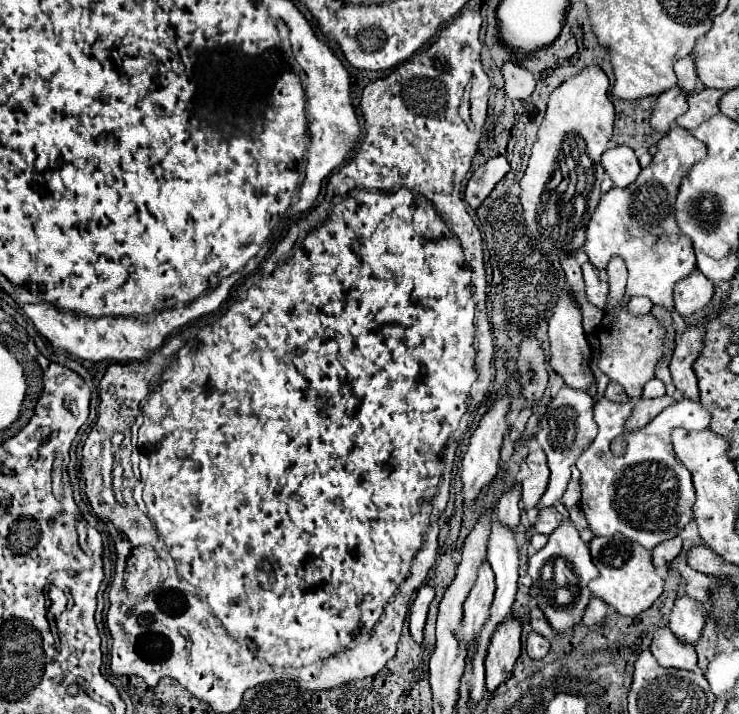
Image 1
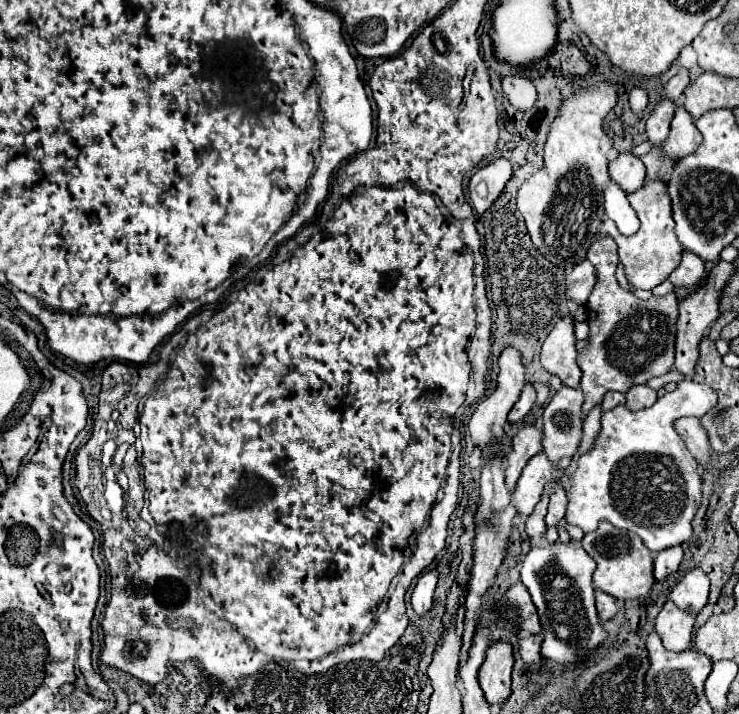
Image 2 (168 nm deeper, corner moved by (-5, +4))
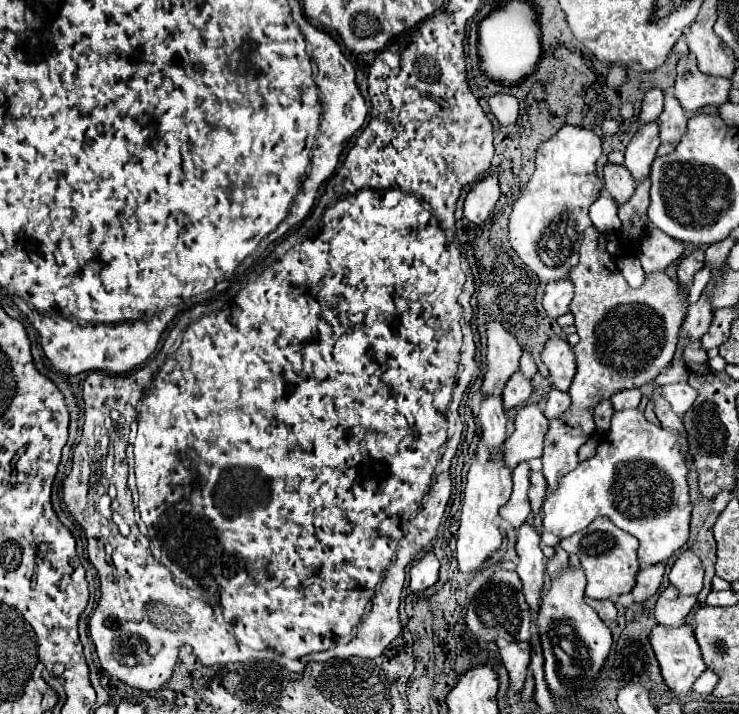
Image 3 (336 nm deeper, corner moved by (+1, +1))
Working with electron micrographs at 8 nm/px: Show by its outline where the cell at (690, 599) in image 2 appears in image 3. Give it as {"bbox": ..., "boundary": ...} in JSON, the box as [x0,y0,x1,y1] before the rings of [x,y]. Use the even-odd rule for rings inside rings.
{"bbox":[670,548,704,596],"boundary":[[[690,548],[684,550],[676,558],[670,570],[670,584],[674,584],[680,594],[690,596],[702,590],[702,578],[704,578],[704,568],[700,558]]]}

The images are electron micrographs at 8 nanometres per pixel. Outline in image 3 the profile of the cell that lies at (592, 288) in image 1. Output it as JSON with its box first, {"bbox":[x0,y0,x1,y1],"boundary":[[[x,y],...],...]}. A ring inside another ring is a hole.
{"bbox":[542,278,574,318],"boundary":[[[568,278],[548,282],[546,288],[544,288],[544,296],[542,296],[544,312],[550,318],[558,318],[558,316],[566,314],[572,296],[574,296],[574,286],[572,286],[572,282]]]}

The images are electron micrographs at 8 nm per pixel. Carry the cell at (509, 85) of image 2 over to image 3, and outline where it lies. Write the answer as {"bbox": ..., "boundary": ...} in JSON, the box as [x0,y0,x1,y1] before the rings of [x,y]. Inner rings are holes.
{"bbox":[488,94,518,126],"boundary":[[[494,94],[492,98],[488,98],[488,106],[492,116],[498,120],[498,124],[502,126],[510,126],[516,122],[518,118],[518,100],[514,96],[508,94]]]}

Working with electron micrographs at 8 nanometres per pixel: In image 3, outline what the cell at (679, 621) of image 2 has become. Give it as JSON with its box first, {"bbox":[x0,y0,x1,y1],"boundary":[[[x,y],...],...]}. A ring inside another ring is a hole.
{"bbox":[656,586,696,626],"boundary":[[[668,586],[656,602],[656,620],[658,624],[664,626],[682,626],[684,618],[688,616],[688,612],[692,610],[692,606],[696,604],[696,596],[682,596],[678,594],[678,590],[674,590],[674,586]]]}

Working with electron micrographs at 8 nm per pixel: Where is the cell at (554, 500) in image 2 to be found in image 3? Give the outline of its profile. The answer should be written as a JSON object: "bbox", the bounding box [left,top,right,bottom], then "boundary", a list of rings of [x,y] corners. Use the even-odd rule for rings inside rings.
{"bbox":[530,472,546,514],"boundary":[[[530,472],[530,502],[532,502],[532,512],[538,514],[542,510],[546,496],[546,480],[540,472]]]}

